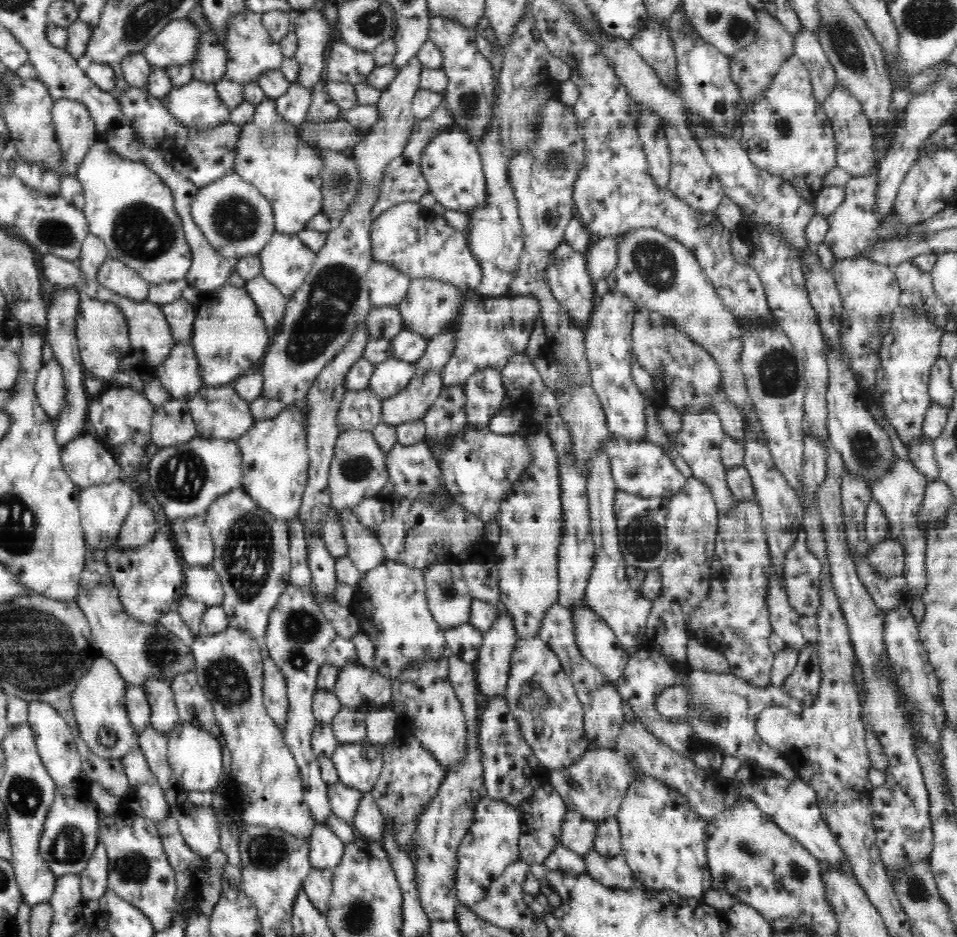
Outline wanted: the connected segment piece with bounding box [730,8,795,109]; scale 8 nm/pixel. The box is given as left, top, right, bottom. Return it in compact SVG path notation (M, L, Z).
M757 8L756 21L758 21L757 41L748 44L744 50L736 52L736 56L730 58L730 77L740 89L743 109L752 104L752 101L756 100L755 96L768 86L778 72L780 64L795 54L794 38L779 20L776 20L768 11Z

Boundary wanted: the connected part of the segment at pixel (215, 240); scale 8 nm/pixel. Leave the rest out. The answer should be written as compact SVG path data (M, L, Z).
M236 172L222 179L200 187L190 202L190 212L194 222L202 229L208 243L224 258L243 259L249 255L260 255L260 252L272 240L277 229L274 222L272 203L254 185L244 181Z

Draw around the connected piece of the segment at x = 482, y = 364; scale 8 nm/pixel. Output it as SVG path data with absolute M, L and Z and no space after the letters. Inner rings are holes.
M467 289L463 290L463 304L462 314L449 329L450 333L455 334L457 345L452 358L441 370L446 387L463 387L472 375L487 367L502 370L516 352L525 352L534 322L541 314L540 303L528 295L484 297L474 289Z

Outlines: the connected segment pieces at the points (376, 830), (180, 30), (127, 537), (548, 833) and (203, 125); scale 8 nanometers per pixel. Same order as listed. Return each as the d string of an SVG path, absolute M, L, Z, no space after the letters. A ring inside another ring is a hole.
M370 790L362 794L362 800L351 824L362 837L369 840L383 840L385 816L377 806Z
M184 18L169 22L144 48L148 64L160 68L195 63L200 48L200 30Z
M135 501L131 512L126 516L123 528L120 528L119 540L116 540L115 546L136 547L148 544L156 530L158 526L152 508L147 503Z
M549 783L542 784L532 792L532 796L523 800L517 810L521 814L522 834L519 838L519 860L528 865L542 865L548 854L554 852L554 848L561 842L562 822L568 812L566 803L558 791Z
M193 78L186 86L173 86L163 101L174 120L188 129L210 131L231 118L231 109L220 101L215 85Z

